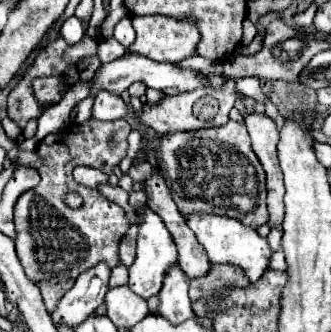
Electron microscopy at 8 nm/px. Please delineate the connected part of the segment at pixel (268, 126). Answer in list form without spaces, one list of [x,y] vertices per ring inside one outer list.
[[[248,113],[244,117],[244,123],[248,127],[248,133],[252,137],[252,149],[256,157],[260,159],[266,181],[268,181],[268,213],[270,213],[270,227],[276,223],[282,223],[284,219],[284,181],[282,181],[282,169],[278,165],[278,127],[274,119],[270,119],[266,113]]]

